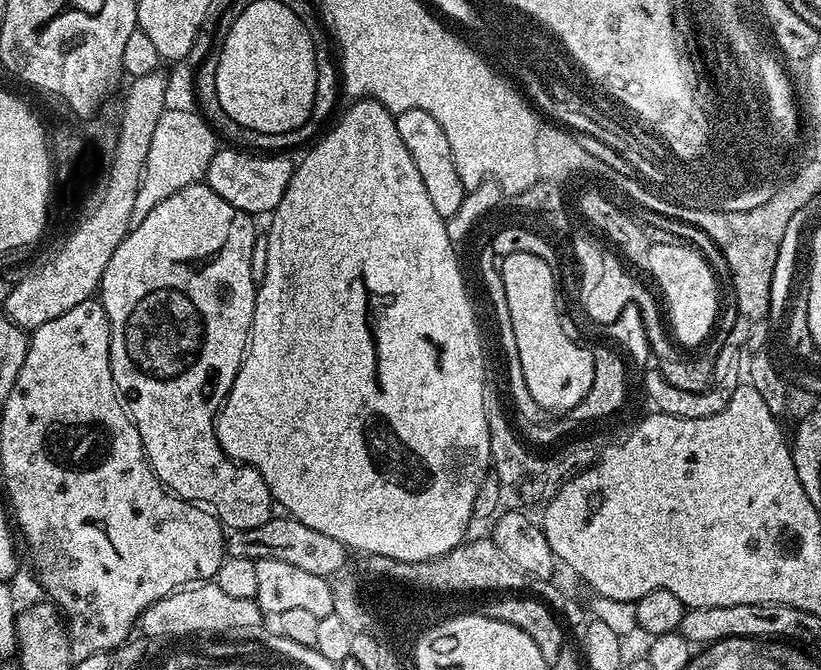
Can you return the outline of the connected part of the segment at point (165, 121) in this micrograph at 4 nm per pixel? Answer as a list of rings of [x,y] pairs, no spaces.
[[[165,110],[161,114],[150,141],[144,174],[134,201],[133,225],[140,224],[142,218],[146,218],[146,214],[150,214],[158,202],[170,198],[170,194],[205,179],[212,155],[218,150],[218,143],[213,129],[205,121],[204,125],[197,116],[195,111],[187,113],[179,110]]]

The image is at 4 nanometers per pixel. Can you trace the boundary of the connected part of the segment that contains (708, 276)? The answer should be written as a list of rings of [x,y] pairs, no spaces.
[[[652,242],[649,246],[649,256],[646,265],[646,272],[649,272],[649,274],[652,275],[654,279],[656,279],[656,284],[658,287],[660,287],[660,290],[658,289],[659,295],[662,297],[662,300],[662,295],[664,295],[664,300],[666,303],[668,303],[668,310],[666,306],[666,316],[667,319],[670,321],[671,335],[675,337],[675,339],[679,341],[681,345],[702,343],[703,340],[711,334],[712,327],[714,327],[716,324],[716,276],[714,273],[712,273],[711,266],[708,265],[707,262],[704,261],[703,258],[695,252],[694,249],[687,248],[687,246],[684,244],[658,244],[658,242]]]

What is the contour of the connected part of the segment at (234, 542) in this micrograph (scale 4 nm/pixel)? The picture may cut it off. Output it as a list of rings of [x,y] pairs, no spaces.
[[[276,514],[271,520],[262,522],[262,526],[235,529],[227,537],[226,552],[230,556],[245,556],[255,561],[278,558],[282,562],[290,562],[290,566],[302,566],[302,570],[310,570],[310,574],[332,578],[344,564],[346,547],[330,538],[330,534],[318,534],[318,530],[310,530],[310,526],[287,514]]]

